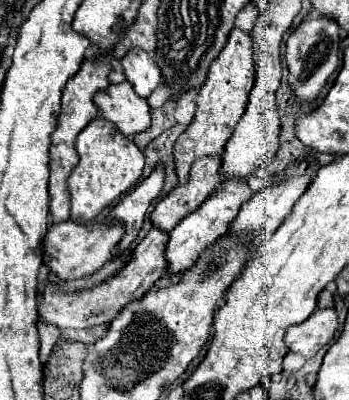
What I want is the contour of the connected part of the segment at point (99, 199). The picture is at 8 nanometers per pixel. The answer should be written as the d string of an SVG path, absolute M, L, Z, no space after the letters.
M95 117L77 137L77 153L79 163L71 171L67 179L67 191L71 199L71 219L77 223L89 223L95 219L107 205L111 205L117 197L125 195L143 175L145 155L143 151L119 133L113 123L103 117Z

